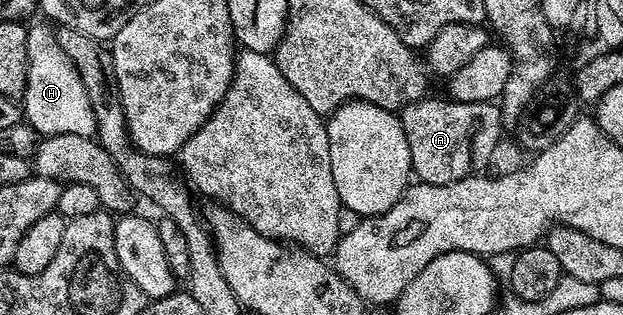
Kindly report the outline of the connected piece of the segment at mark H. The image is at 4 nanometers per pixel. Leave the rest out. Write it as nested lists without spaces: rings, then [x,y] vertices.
[[[44,21],[27,29],[27,84],[23,95],[23,118],[38,135],[70,134],[94,137],[97,132],[95,112],[91,112],[91,100],[87,100],[87,88],[75,68],[75,64],[59,48],[54,27]]]

